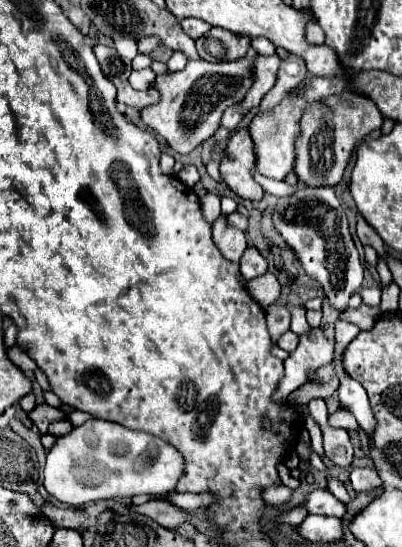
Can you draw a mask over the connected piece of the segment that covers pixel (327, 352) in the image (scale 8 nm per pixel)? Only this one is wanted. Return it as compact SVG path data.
M313 328L311 332L299 336L299 346L285 360L285 378L281 380L273 400L287 400L287 396L307 382L309 370L317 370L321 364L329 364L333 360L335 340L327 340L321 328Z

